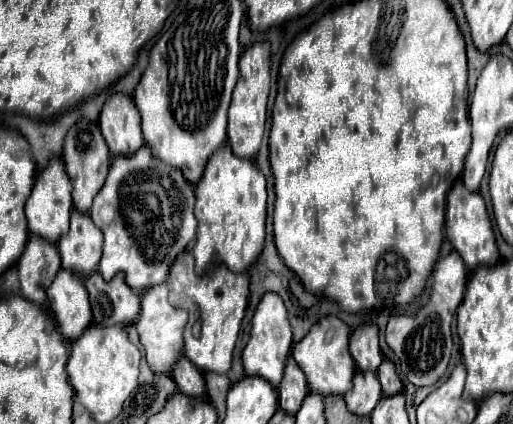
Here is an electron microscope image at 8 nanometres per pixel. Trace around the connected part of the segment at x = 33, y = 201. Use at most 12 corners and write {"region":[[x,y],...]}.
{"region":[[61,159],[27,199],[29,231],[57,243],[69,229],[71,181]]}

